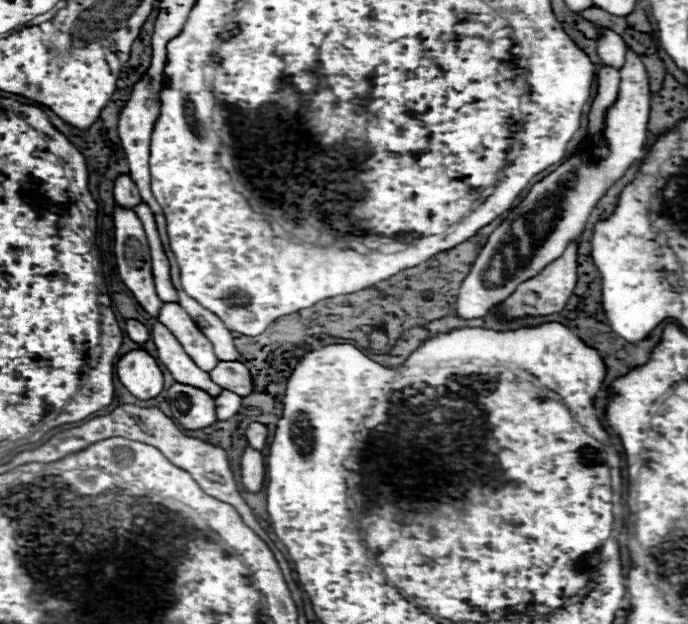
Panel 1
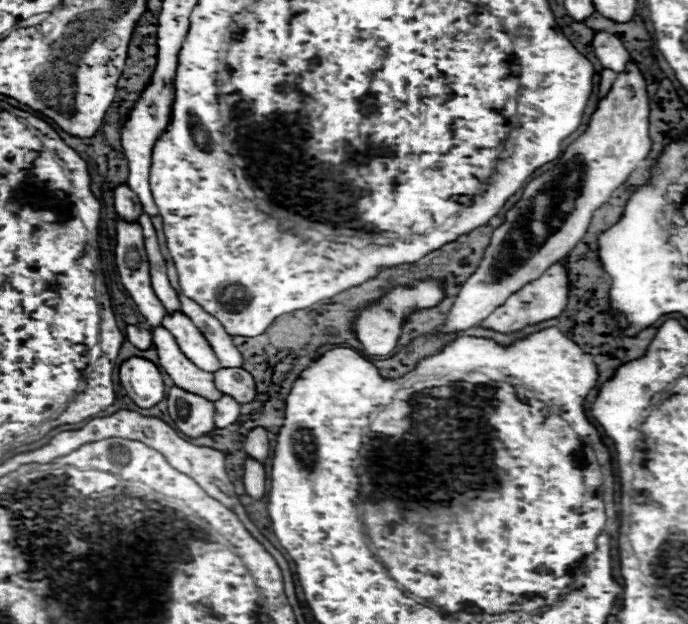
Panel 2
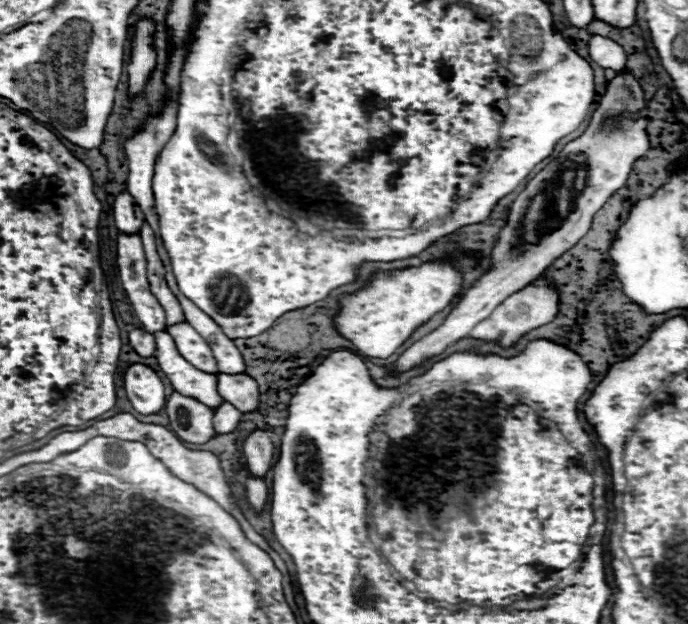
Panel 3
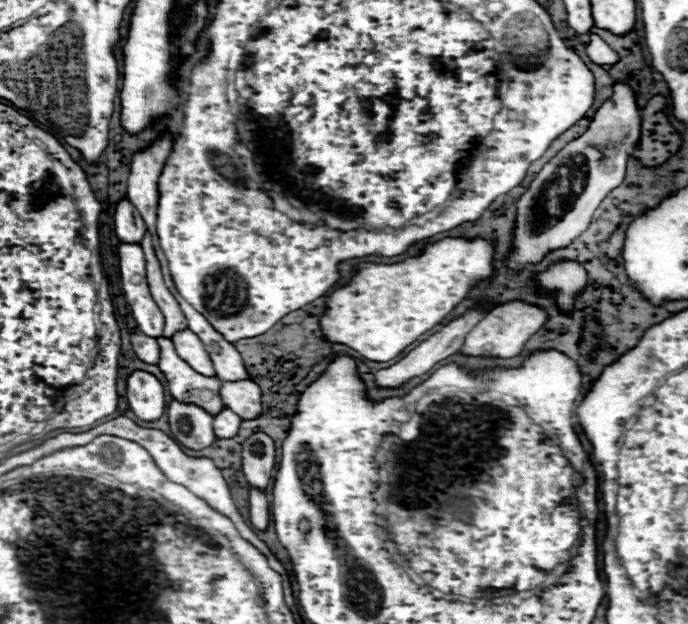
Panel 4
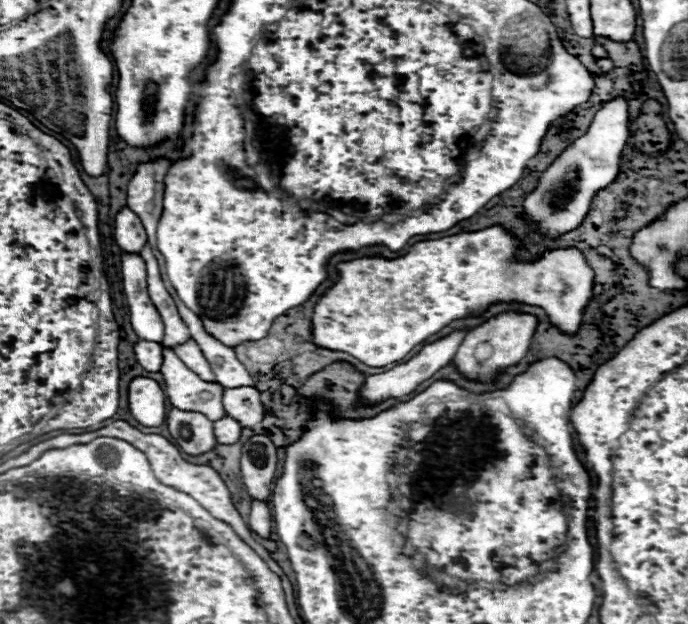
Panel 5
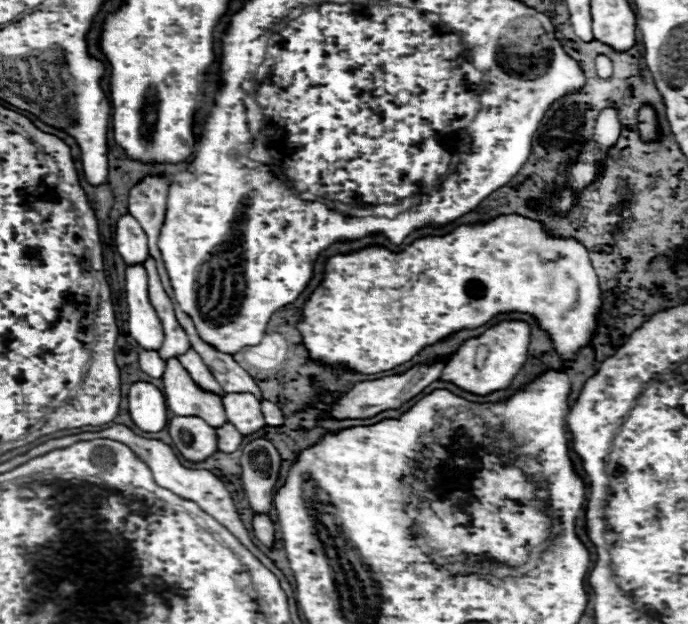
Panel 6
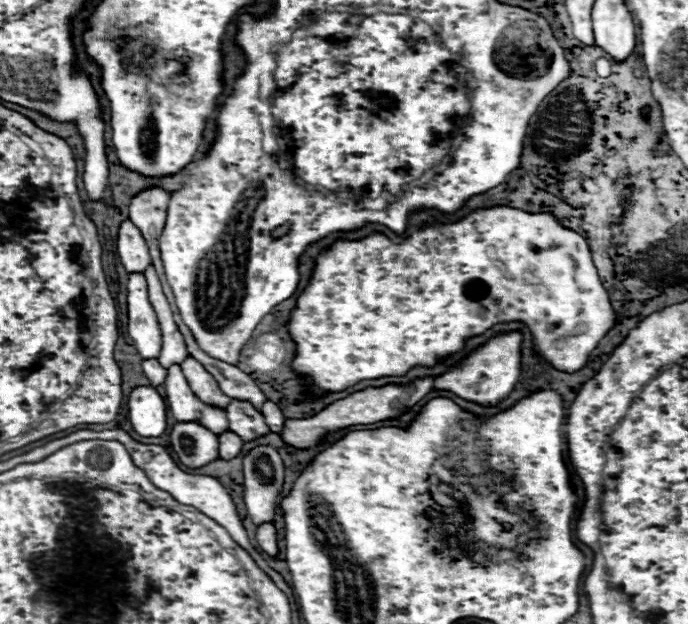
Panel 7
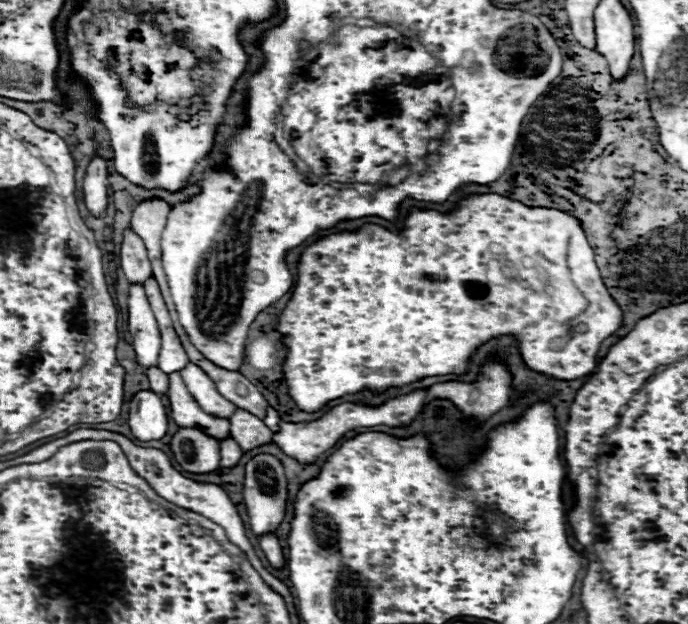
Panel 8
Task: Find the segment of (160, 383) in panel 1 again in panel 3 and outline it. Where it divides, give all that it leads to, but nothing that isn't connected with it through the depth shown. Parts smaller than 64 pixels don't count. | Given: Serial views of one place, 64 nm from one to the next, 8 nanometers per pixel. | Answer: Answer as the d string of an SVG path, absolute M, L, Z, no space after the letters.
M134 364L126 370L124 390L134 410L144 416L156 414L164 408L164 402L166 402L164 384L160 376L144 364Z

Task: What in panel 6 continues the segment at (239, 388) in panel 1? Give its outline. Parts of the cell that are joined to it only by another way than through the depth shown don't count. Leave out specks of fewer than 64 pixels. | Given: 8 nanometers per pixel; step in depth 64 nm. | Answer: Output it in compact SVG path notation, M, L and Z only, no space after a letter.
M226 394L222 404L226 408L228 422L242 436L254 434L254 432L258 432L258 430L262 430L266 426L262 410L260 410L260 402L254 396L248 396L248 394Z

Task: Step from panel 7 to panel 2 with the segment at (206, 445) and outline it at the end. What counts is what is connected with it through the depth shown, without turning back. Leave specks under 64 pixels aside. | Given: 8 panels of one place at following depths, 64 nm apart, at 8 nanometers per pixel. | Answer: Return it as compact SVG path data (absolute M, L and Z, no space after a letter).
M176 386L168 392L168 416L186 438L200 438L214 430L214 404Z

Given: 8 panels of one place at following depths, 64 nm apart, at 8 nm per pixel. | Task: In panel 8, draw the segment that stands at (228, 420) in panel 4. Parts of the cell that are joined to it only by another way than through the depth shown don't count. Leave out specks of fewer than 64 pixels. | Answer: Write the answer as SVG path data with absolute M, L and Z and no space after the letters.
M228 438L228 440L220 442L220 456L222 456L222 460L220 460L222 468L234 468L242 458L242 450L236 444L236 440Z

